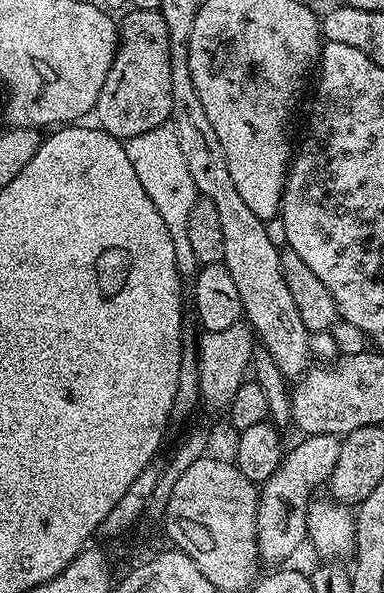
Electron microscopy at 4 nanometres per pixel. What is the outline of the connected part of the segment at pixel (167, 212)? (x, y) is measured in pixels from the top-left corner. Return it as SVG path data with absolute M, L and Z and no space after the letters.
M167 123L152 131L144 131L144 135L125 138L124 144L136 176L144 186L148 199L152 199L152 207L160 211L160 219L164 219L164 227L168 227L168 235L172 235L179 274L197 274L200 266L196 255L192 255L192 243L188 243L188 215L192 212L192 203L200 194L184 164L184 154L180 152L180 142L176 139L173 124Z

